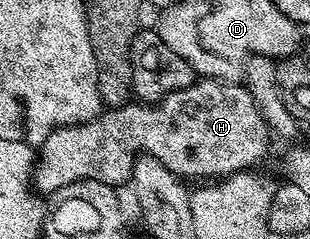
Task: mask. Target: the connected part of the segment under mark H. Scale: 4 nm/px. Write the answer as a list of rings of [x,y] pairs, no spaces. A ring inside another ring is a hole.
[[[202,77],[195,81],[191,87],[185,87],[168,97],[164,97],[160,103],[149,104],[141,101],[131,101],[125,107],[103,110],[102,114],[97,115],[96,118],[90,119],[86,123],[80,123],[77,127],[58,127],[40,145],[40,154],[37,156],[32,176],[32,187],[35,192],[43,191],[43,193],[38,193],[46,197],[54,194],[62,186],[72,185],[74,182],[84,182],[88,179],[103,182],[104,185],[118,189],[121,188],[121,183],[129,184],[131,182],[134,173],[134,161],[143,153],[156,157],[171,173],[181,177],[183,180],[202,179],[198,181],[217,181],[227,175],[234,175],[238,171],[257,168],[259,166],[257,163],[270,151],[270,139],[272,140],[272,132],[267,127],[264,118],[261,117],[261,113],[256,107],[256,102],[253,101],[252,93],[246,87],[240,84],[224,83],[221,79]]]

